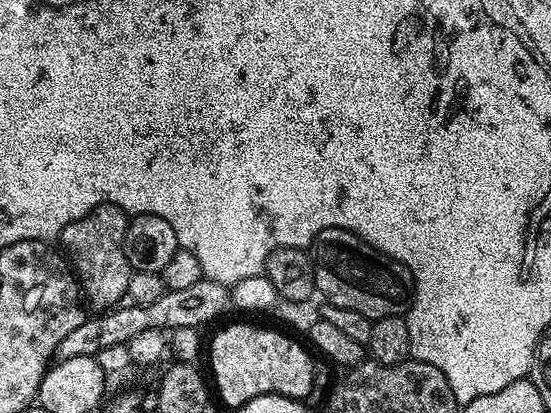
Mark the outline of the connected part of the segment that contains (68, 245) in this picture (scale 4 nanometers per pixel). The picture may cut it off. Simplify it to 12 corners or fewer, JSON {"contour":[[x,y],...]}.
{"contour":[[101,205],[61,248],[95,310],[127,300],[130,217]]}

